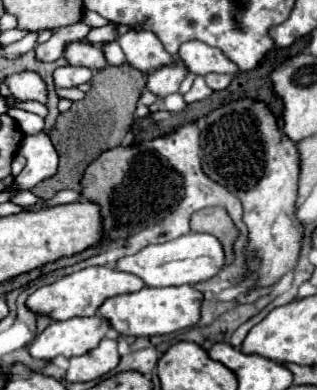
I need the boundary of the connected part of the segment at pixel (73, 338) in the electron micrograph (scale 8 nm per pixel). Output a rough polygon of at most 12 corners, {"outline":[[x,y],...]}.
{"outline":[[99,316],[51,322],[29,346],[41,360],[81,356],[111,328]]}

